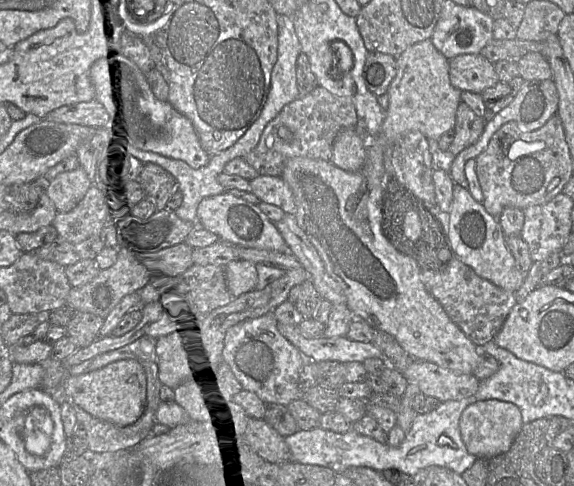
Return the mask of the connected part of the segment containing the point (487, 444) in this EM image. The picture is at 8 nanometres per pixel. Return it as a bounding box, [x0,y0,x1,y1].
[459,400,523,458]

